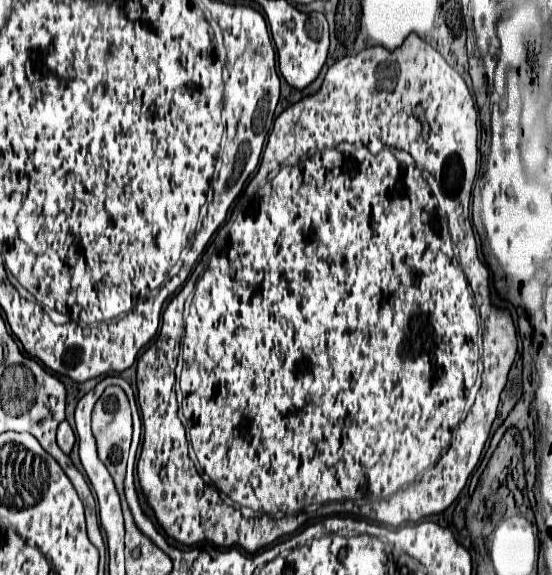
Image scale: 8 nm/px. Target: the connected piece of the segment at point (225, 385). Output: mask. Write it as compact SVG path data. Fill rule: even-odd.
M411 34L411 36L407 36L407 40L405 40L405 42L403 42L403 44L401 44L401 46L399 46L399 48L397 48L397 50L393 50L393 52L389 52L389 50L385 50L385 48L381 48L381 46L373 46L373 48L365 48L365 50L363 50L363 52L359 52L359 54L357 54L357 56L345 56L345 58L341 58L341 60L337 60L337 62L335 62L335 64L333 64L333 66L331 66L331 68L329 68L329 70L327 70L327 78L325 78L325 82L323 82L323 86L321 86L321 90L319 90L319 92L317 92L317 94L313 94L313 96L307 96L307 98L303 98L303 100L301 100L301 102L297 102L297 104L293 104L293 106L291 106L291 108L287 108L287 110L285 110L285 112L283 112L283 114L281 114L281 116L279 116L279 118L277 118L277 120L275 120L275 124L273 124L273 130L271 130L271 134L269 134L269 140L267 140L267 144L265 144L265 150L263 150L263 160L261 160L261 168L259 168L259 172L257 172L257 175L255 175L255 178L253 178L253 180L251 180L251 182L249 182L249 186L247 186L247 188L245 188L245 190L244 190L244 192L243 192L243 196L241 196L241 198L239 198L239 202L243 202L243 204L235 204L235 208L233 208L233 216L231 216L231 222L229 222L229 226L225 226L225 228L221 228L221 230L219 230L219 232L217 232L217 236L215 236L215 242L213 242L213 244L211 244L211 246L209 246L209 250L211 250L211 256L209 256L209 262L207 262L207 268L205 268L205 270L203 270L203 276L199 276L199 280L197 280L197 282L195 282L195 288L193 288L193 300L191 300L191 308L189 308L189 314L187 314L187 318L185 318L185 322L183 322L183 332L181 332L181 314L183 314L183 302L185 302L185 300L181 300L181 294L179 294L179 296L177 296L177 298L173 298L173 300L171 300L171 304L169 304L169 306L167 306L167 309L166 309L166 310L165 310L165 311L164 311L164 312L163 312L163 313L162 313L162 327L161 327L161 329L160 329L160 332L159 332L159 338L157 338L157 340L155 340L155 342L153 342L153 344L151 344L151 346L149 346L149 347L148 347L148 348L147 348L147 350L146 350L146 351L144 351L144 352L143 352L143 353L142 353L142 354L141 354L141 355L140 355L140 356L139 356L139 364L137 364L137 400L139 400L139 408L140 408L140 411L141 411L141 416L142 416L142 421L143 421L143 427L144 427L144 434L143 434L143 441L142 441L142 442L143 442L143 443L142 443L142 447L141 447L141 458L139 458L139 464L137 464L137 472L139 472L139 482L141 482L141 488L143 488L143 494L145 494L145 496L147 496L147 502L149 502L149 506L151 506L151 508L153 508L153 512L155 512L155 518L157 518L157 522L159 522L159 524L161 524L161 528L163 528L163 532L165 532L165 534L167 534L167 536L173 536L173 538L175 538L175 540L181 540L181 542L183 542L183 544L197 544L197 542L201 542L201 540L211 540L211 542L213 542L213 544L221 544L221 546L225 546L225 548L229 548L229 546L241 546L241 548L243 548L243 550L245 550L245 552L259 552L259 550L261 550L261 548L265 548L265 546L269 546L269 544L273 544L273 542L275 542L275 540L279 540L279 538L281 538L281 536L289 536L289 534L293 534L293 532L297 532L297 530L299 530L299 528L301 528L301 526L303 526L303 524L307 524L307 520L309 520L309 518L325 518L325 516L333 516L333 514L347 514L347 516L359 516L359 518L369 518L369 520L377 520L377 522L381 522L381 524L389 524L389 526L401 526L401 524L405 524L405 522L409 522L409 520L411 520L411 522L419 522L419 520L421 520L421 518L425 518L425 516L433 516L433 514L439 514L439 512L443 512L443 510L447 510L447 508L449 508L449 506L451 506L451 504L453 504L453 500L455 500L455 498L457 498L457 496L459 496L459 492L461 492L461 490L463 490L463 486L465 486L465 482L467 482L467 478L469 478L469 474L471 474L471 472L473 472L473 468L475 468L475 466L477 466L477 462L479 462L479 458L481 458L481 452L483 452L483 448L485 448L485 442L487 442L487 438L489 438L489 430L491 430L491 424L493 424L493 420L495 420L495 416L497 416L497 406L499 406L499 394L501 394L501 392L503 392L503 388L505 388L505 384L507 384L507 374L509 374L509 370L511 370L511 364L513 364L513 360L515 360L515 354L517 354L517 332L515 332L515 326L513 326L513 320L511 320L511 316L509 316L509 312L507 312L507 310L497 310L497 308L495 308L495 306L493 306L493 304L491 304L491 300L489 300L489 270L487 270L487 268L485 268L485 264L483 264L483 262L481 262L481 260L479 260L479 254L477 254L477 244L475 244L475 236L474 236L474 231L473 231L473 228L471 228L471 218L470 218L470 204L471 204L471 198L472 198L472 189L473 189L473 186L474 186L474 182L475 182L475 174L477 174L477 166L479 166L479 160L481 160L481 156L479 156L479 148L477 148L477 134L479 134L479 128L477 128L477 108L475 108L475 100L473 100L473 96L471 96L471 92L469 92L469 88L467 88L467 84L465 84L465 80L463 80L463 78L461 78L461 76L459 76L459 74L457 74L457 72L455 72L455 70L453 70L453 68L451 68L451 66L449 66L449 64L447 64L447 62L445 62L445 58L443 58L443 56L441 56L441 54L439 54L439 52L437 52L437 50L435 50L435 48L431 48L431 46L429 46L429 44L427 44L427 42L423 42L423 40L421 40L421 38L419 38L419 36L415 36L415 34ZM369 132L373 132L373 135L374 135L374 136L376 136L376 137L378 137L378 138L379 138L379 139L380 139L380 140L381 140L381 142L382 142L382 143L383 143L383 144L384 144L384 145L389 145L389 146L393 146L393 147L397 147L397 148L400 148L400 149L402 149L402 150L405 150L405 151L407 151L407 152L408 152L408 153L409 153L409 154L410 154L410 155L411 155L411 156L412 156L412 157L413 157L413 158L414 158L414 160L417 160L417 166L419 166L419 168L421 168L421 170L419 170L419 168L415 168L415 166L409 166L409 168L403 168L403 166L401 166L401 162L399 162L399 160L397 160L397 158L395 158L395 154L387 154L387 150L385 150L385 148L383 148L383 152L379 152L379 154L371 154L371 152L369 152L369 150L367 150L367 148L365 148L365 146L355 146L355 150L353 150L353 152L341 152L341 150L339 150L339 148L335 148L335 146L337 146L337 144L339 144L339 142L351 142L351 144L363 144L363 142L364 142L364 144L365 144L365 145L367 145L367 143L368 143L368 142L369 142ZM482 328L483 328L483 366L485 366L485 372L483 372L483 382L481 382L481 388L480 388L480 383L476 383L476 381L475 381L475 378L478 378L478 377L479 377L479 371L478 371L478 376L477 376L477 362L479 362L479 344L478 344L478 337L482 337ZM178 356L179 356L179 372L177 372L177 376L179 376L179 386L181 386L181 394L183 394L183 400L181 400L181 412L183 412L183 413L182 413L182 417L183 417L183 420L184 420L184 423L183 423L183 422L181 422L181 420L179 420L179 416L178 416L178 410L179 410L179 405L178 405L178 402L177 402L177 398L176 398L176 392L175 392L175 383L176 383L176 375L175 375L175 368L176 368L176 366L177 366L177 360L178 360ZM187 440L188 440L188 442L189 442L189 440L191 440L191 446L193 446L193 451L194 451L194 454L197 454L197 460L199 460L199 464L201 464L201 468L203 468L203 472L205 472L205 474L207 474L207 476L209 476L209 478L211 478L211 482L213 482L213 484L215 484L215 486L207 486L207 484L205 484L205 482L203 482L203 478L201 478L201 476L199 476L199 472L197 472L197 468L195 468L195 464L193 464L193 460L191 460L191 458L189 458L189 452L187 452L187 446L189 446L189 444L187 444ZM237 476L239 476L239 478L241 478L241 479L240 479L240 480L238 480L238 481L237 481L237 483L236 483L236 484L235 484L235 485L234 485L234 488L233 488L233 482L231 482L231 480L233 480L233 478L237 478ZM217 490L219 490L219 492L223 492L223 494L227 494L227 496L229 496L229 498L233 498L233 492L234 492L234 498L233 498L233 499L231 499L231 500L232 500L232 501L233 501L233 502L234 502L234 503L235 503L235 504L236 504L236 505L237 505L237 506L235 506L235 504L231 504L231 500L223 500L223 498L221 498L221 496L219 496L219 492L217 492ZM241 508L251 508L251 510L253 510L253 512L255 512L255 518L243 518L243 512L241 512Z

